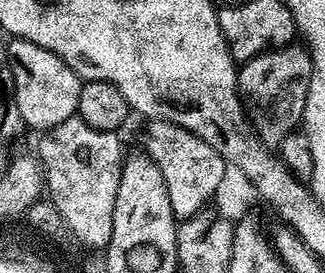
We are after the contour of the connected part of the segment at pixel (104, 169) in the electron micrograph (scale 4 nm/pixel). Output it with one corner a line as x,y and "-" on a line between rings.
76,117
61,121
40,138
37,159
45,176
46,194
51,194
54,210
83,249
105,249
111,240
117,185
121,185
125,158
119,137
113,131
93,129

